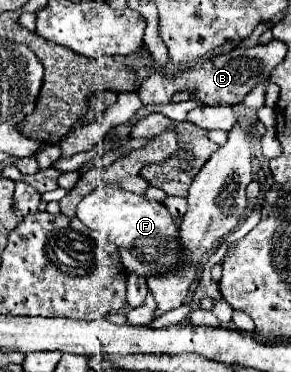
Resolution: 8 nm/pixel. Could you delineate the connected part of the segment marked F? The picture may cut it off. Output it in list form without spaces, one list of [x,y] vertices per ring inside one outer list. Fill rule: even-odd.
[[[118,185],[96,189],[92,195],[84,197],[78,203],[76,217],[90,229],[104,229],[108,233],[108,241],[118,245],[122,265],[132,273],[140,273],[142,277],[172,271],[176,267],[176,261],[182,257],[178,243],[178,225],[172,219],[170,211],[162,203],[148,201],[144,195],[128,193]]]

